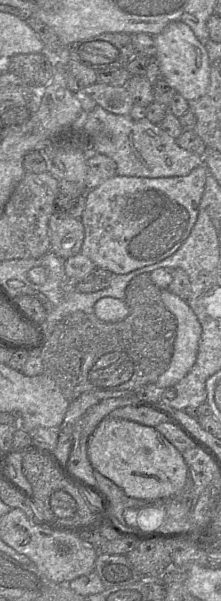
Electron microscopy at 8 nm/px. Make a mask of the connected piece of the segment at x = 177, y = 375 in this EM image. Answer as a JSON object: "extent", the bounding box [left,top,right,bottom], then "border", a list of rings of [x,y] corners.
{"extent":[155,289,202,389],"border":[[[168,289],[161,290],[161,298],[177,320],[177,333],[174,338],[174,354],[171,364],[155,383],[160,388],[165,389],[174,387],[196,363],[202,326],[186,300]]]}

